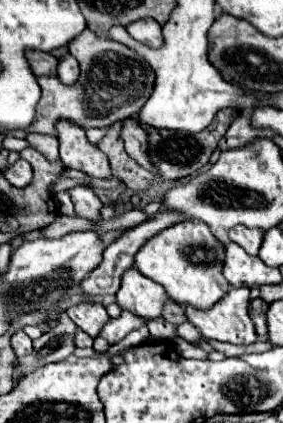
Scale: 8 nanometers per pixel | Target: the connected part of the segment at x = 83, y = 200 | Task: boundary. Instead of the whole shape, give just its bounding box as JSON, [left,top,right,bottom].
[70,186,102,220]

